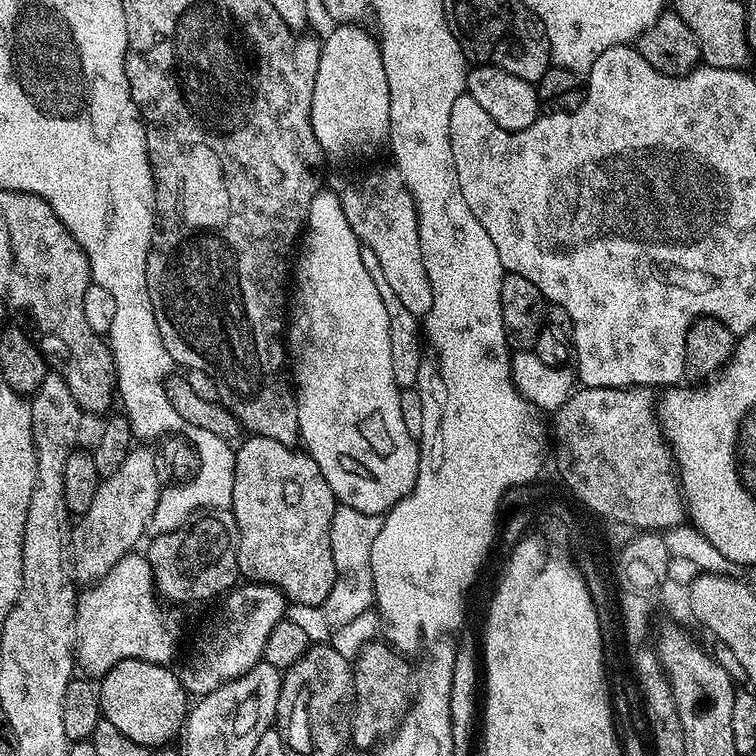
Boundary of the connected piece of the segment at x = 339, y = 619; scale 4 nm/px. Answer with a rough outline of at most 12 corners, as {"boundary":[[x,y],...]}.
{"boundary":[[337,503],[336,581],[322,606],[332,628],[374,604],[370,546],[384,516]]}

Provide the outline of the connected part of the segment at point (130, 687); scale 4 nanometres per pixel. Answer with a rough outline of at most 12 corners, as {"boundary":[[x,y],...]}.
{"boundary":[[123,660],[99,677],[103,719],[155,750],[190,696],[171,667]]}

